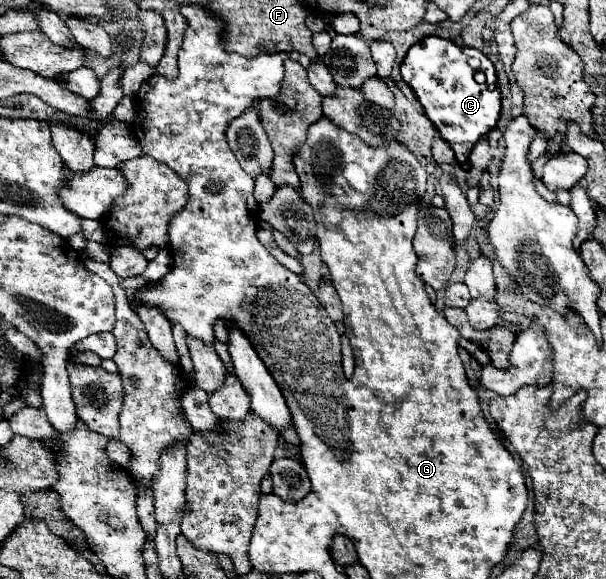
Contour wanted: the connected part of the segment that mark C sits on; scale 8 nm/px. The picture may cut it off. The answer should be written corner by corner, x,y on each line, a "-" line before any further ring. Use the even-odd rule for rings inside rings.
435,35
415,43
401,63
403,81
415,91
427,117
451,145
459,163
465,163
473,145
497,125
501,111
499,91
489,89
489,83
475,83
475,71
483,71
489,77
489,83
495,81
495,67
479,49
457,45

